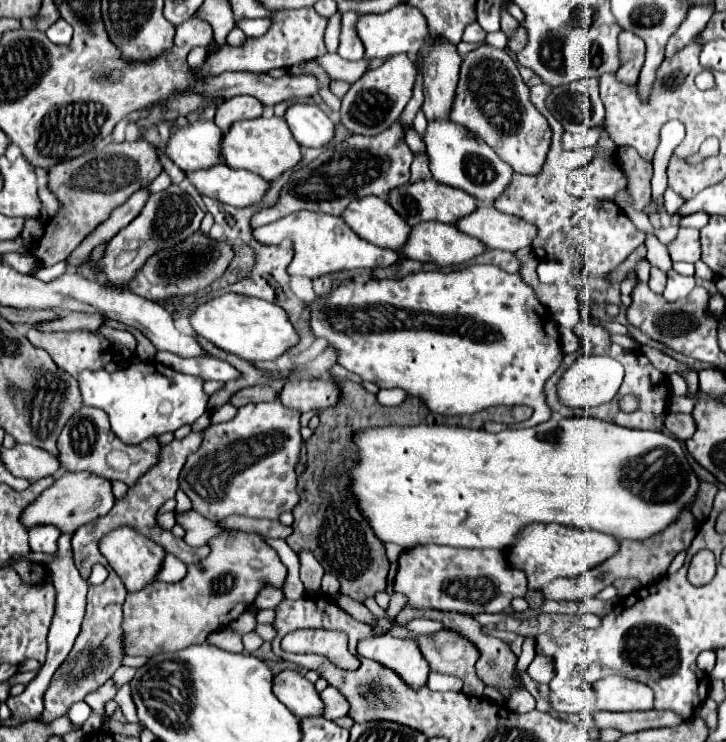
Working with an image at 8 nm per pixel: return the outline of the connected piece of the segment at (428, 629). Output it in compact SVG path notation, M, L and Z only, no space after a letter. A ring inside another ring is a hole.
M419 618L409 622L405 628L413 631L416 635L431 635L440 631L443 628L443 625L438 621Z

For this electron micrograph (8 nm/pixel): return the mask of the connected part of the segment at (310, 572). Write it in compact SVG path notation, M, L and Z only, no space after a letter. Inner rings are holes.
M301 552L301 582L305 584L307 592L319 592L321 588L321 578L325 574L323 566L315 560L311 552Z

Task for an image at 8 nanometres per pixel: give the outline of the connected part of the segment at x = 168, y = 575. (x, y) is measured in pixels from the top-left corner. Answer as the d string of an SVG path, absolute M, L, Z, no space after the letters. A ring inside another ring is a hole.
M167 554L157 580L161 580L161 582L177 582L177 580L181 580L185 576L185 570L187 570L187 566L181 560Z

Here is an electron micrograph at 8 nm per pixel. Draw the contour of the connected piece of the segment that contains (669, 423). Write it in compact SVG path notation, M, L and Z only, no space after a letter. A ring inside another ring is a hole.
M669 412L665 416L665 428L677 438L677 440L689 440L695 434L695 420L691 414L679 414Z

